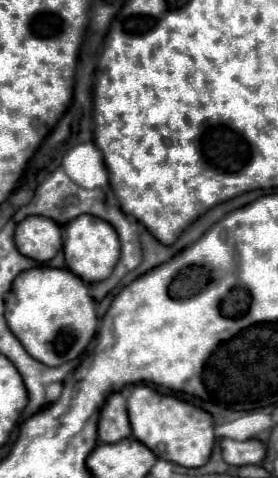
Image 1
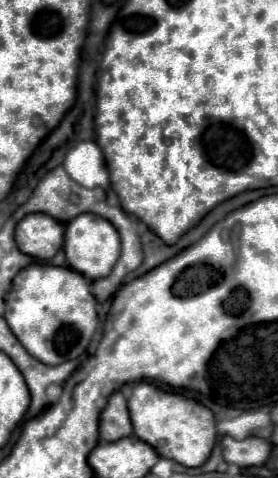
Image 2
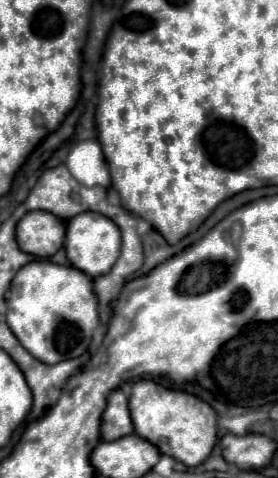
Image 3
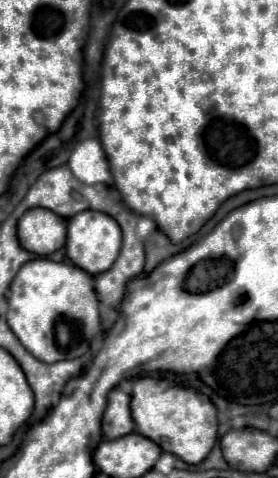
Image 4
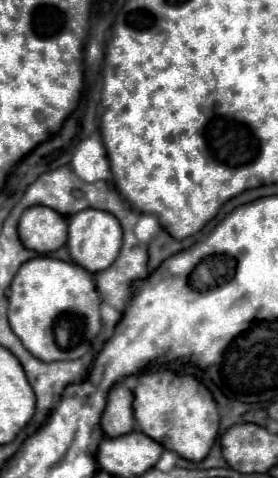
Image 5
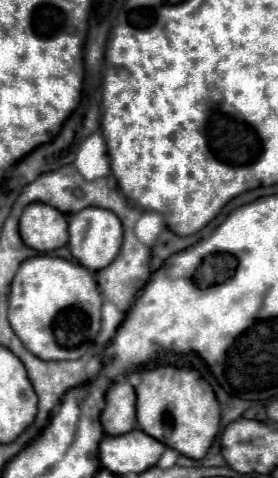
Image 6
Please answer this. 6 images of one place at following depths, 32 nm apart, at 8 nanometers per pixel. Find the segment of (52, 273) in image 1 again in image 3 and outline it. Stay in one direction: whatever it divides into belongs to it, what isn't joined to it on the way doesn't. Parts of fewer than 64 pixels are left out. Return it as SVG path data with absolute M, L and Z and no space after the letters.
M34 260L20 268L20 272L14 276L10 294L8 294L8 312L6 322L14 336L20 340L20 344L36 356L36 360L44 364L58 364L70 358L78 358L88 350L88 344L92 340L92 334L98 326L98 300L92 292L92 278L84 276L84 272L72 268L72 266L60 266L50 260Z

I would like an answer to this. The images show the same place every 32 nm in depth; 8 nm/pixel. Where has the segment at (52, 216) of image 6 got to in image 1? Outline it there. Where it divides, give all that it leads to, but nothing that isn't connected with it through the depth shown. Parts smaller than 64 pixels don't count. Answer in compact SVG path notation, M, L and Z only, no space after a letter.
M28 216L16 226L14 242L20 254L40 264L48 262L62 248L60 226L44 216Z

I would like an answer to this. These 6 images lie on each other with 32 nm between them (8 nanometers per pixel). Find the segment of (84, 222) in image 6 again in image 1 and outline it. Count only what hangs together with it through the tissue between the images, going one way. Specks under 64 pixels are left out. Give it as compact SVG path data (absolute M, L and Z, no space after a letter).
M82 214L72 222L68 222L66 238L64 238L64 258L72 274L80 276L84 282L92 282L92 284L102 282L110 278L118 262L118 256L120 256L120 242L114 228L108 222L90 214Z

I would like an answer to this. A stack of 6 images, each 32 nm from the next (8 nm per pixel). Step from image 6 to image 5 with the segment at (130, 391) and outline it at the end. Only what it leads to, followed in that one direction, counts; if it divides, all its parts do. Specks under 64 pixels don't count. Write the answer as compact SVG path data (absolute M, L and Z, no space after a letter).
M116 384L108 392L108 404L102 414L102 430L104 436L116 438L132 432L136 428L136 420L132 416L132 392L122 384Z

